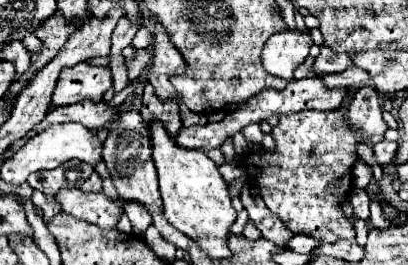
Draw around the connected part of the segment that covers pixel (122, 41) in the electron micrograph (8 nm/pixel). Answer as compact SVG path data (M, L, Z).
M123 17L119 23L117 23L117 27L115 27L115 31L113 31L113 45L111 45L111 71L113 71L113 75L117 75L117 71L119 71L119 67L121 65L125 65L125 59L123 59L123 55L121 55L121 51L123 51L123 47L127 47L129 43L131 43L131 39L135 37L135 33L137 33L137 25L133 25L127 17Z

